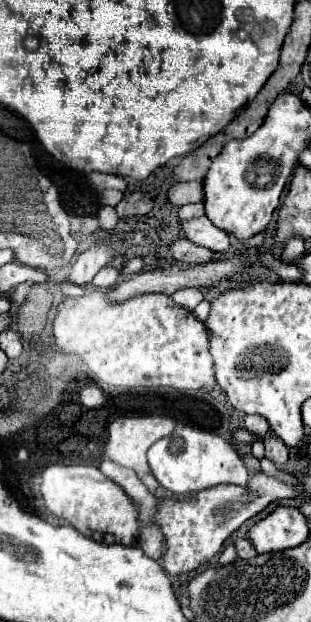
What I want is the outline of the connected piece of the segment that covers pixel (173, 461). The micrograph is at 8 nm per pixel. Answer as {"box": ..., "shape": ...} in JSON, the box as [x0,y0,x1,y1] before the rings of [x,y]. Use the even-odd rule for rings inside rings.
{"box":[148,426,248,496],"shape":[[[178,426],[170,436],[158,440],[148,450],[148,464],[158,484],[176,496],[186,496],[220,484],[246,486],[248,480],[244,456],[228,438],[190,426]]]}

